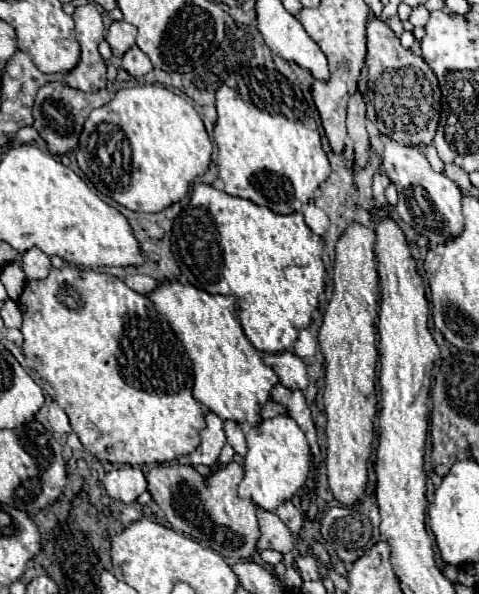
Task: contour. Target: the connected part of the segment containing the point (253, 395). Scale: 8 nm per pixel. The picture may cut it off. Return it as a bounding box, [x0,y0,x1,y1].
[147,280,279,426]

